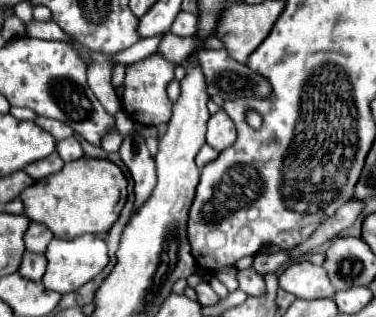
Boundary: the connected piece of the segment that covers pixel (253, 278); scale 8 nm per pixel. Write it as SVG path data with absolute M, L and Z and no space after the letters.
M255 268L237 270L237 280L239 280L239 288L249 296L261 296L265 292L265 280L261 274L255 272Z

